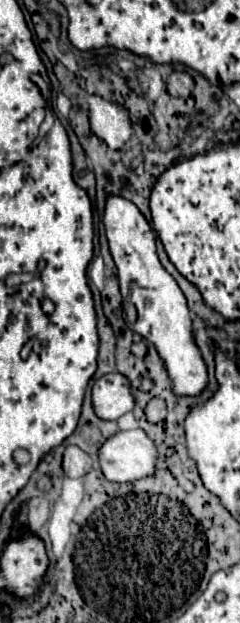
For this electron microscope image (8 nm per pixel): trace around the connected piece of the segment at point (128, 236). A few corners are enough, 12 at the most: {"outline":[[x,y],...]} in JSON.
{"outline":[[106,197],[102,223],[130,329],[154,343],[176,395],[198,395],[206,367],[150,223]]}

